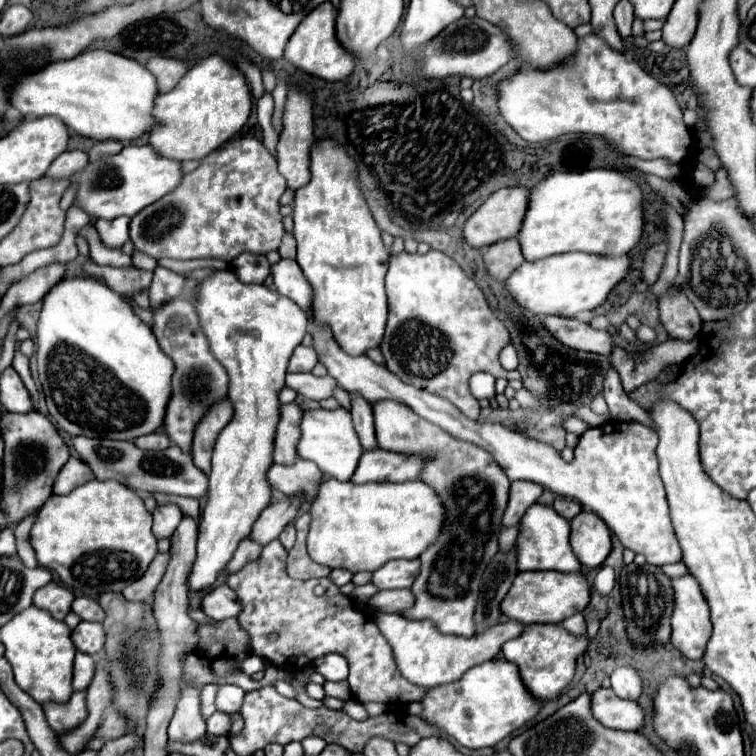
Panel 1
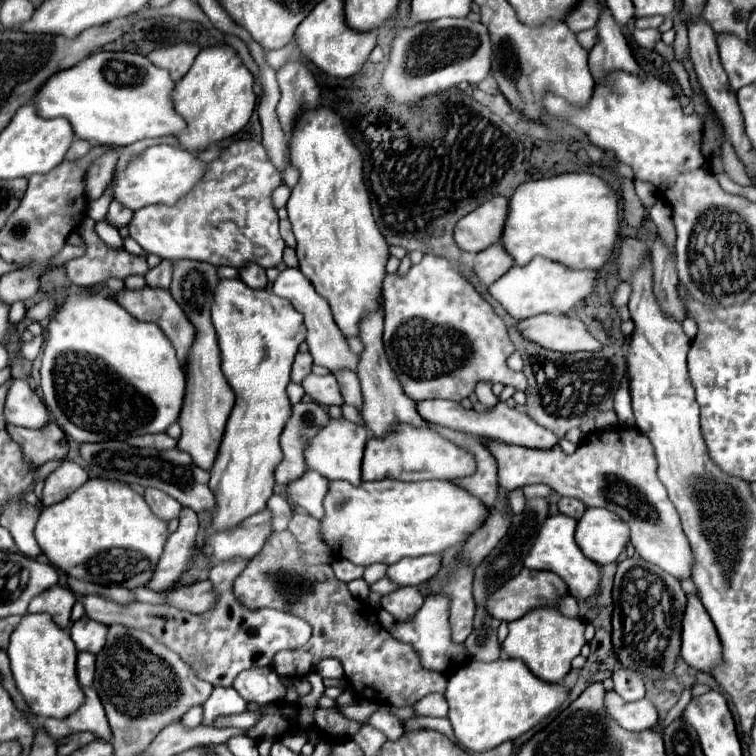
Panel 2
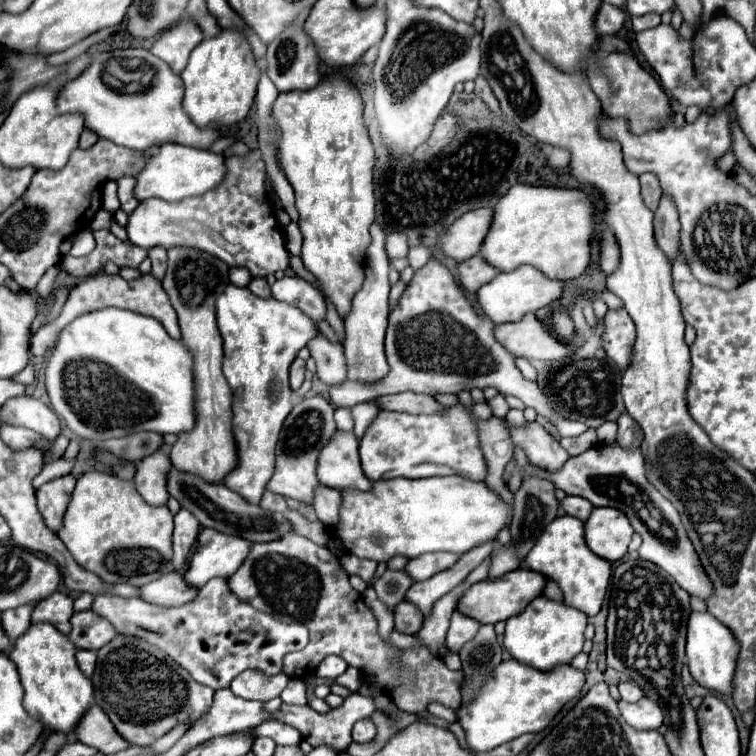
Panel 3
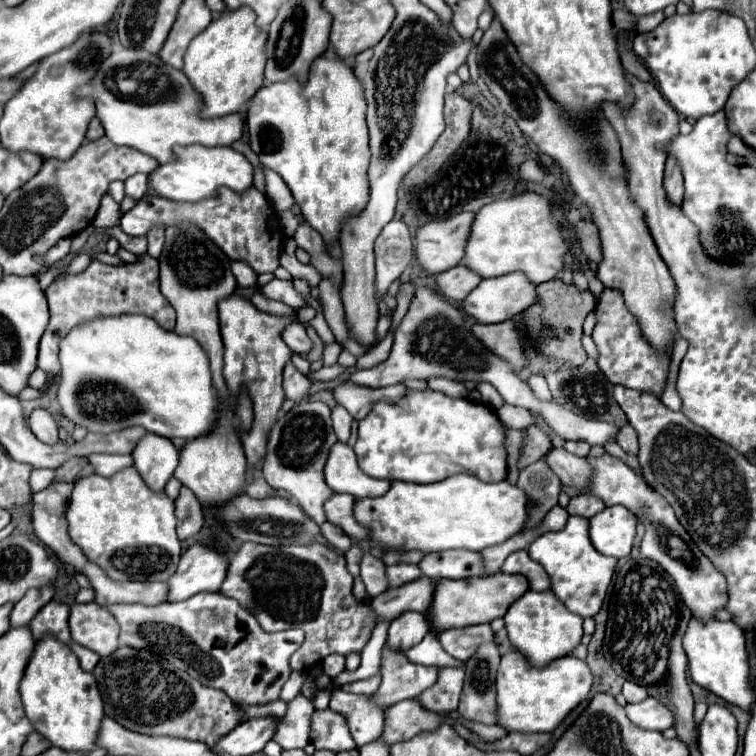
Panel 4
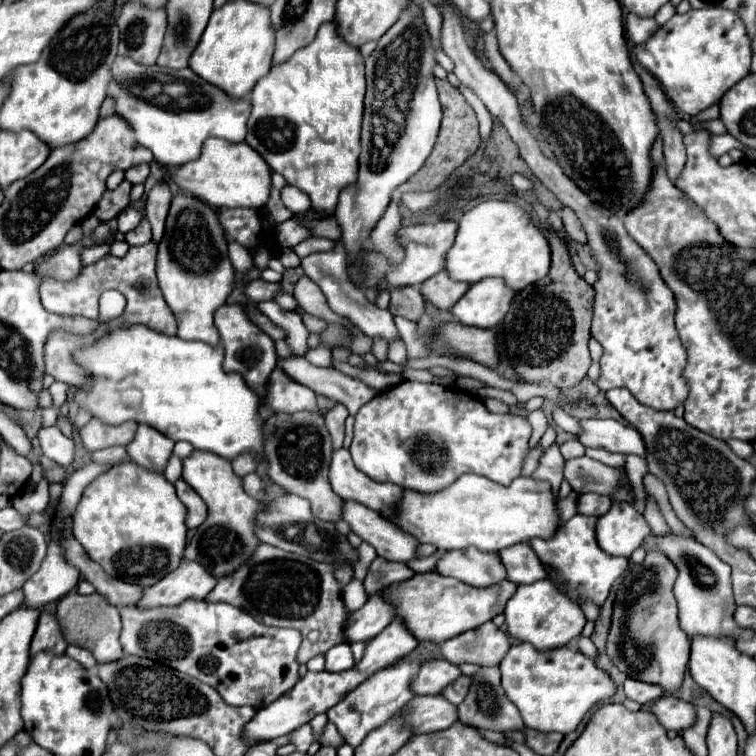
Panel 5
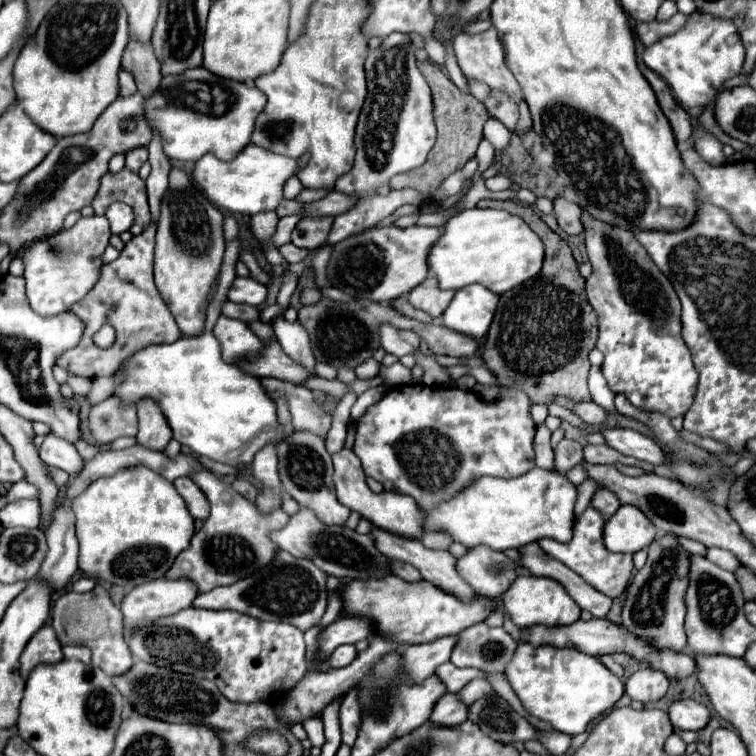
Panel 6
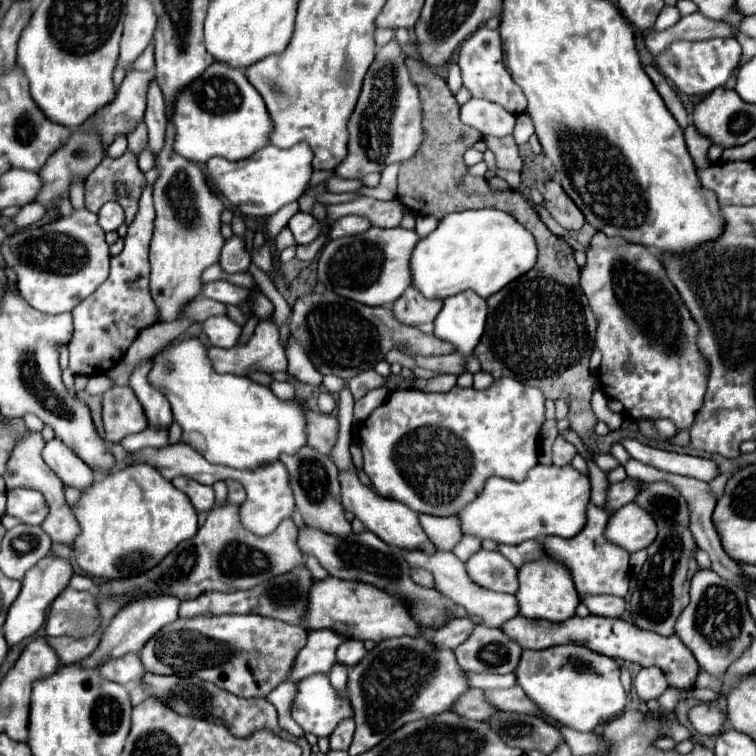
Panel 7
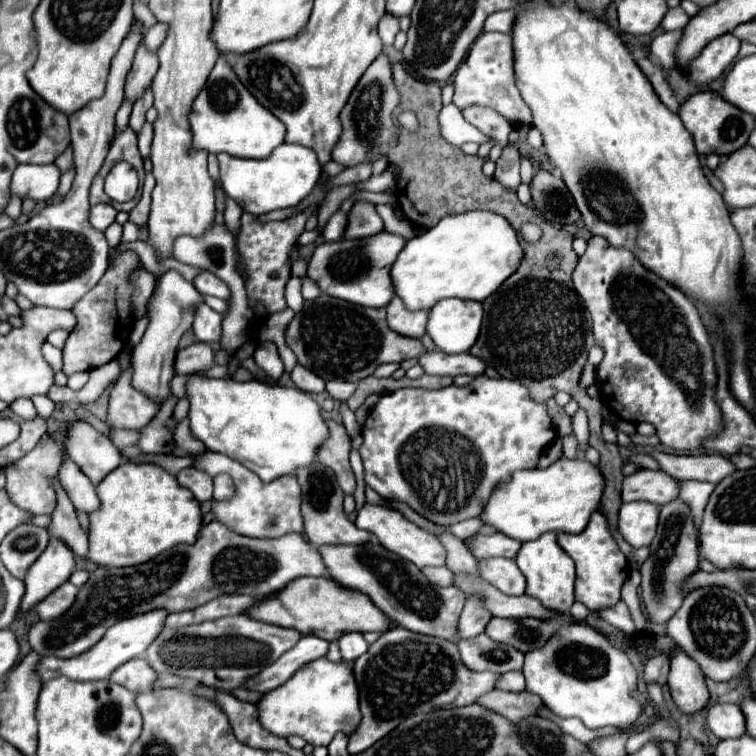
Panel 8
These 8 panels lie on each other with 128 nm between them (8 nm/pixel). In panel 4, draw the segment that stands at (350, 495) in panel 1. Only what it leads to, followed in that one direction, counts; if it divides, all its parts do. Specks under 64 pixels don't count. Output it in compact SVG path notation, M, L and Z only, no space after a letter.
M454 474L432 484L394 480L384 496L356 500L354 518L358 524L368 528L368 540L356 540L356 544L362 550L388 546L400 550L422 550L424 554L450 548L482 552L484 548L518 534L520 526L524 526L524 514L524 494L506 480L484 484L478 478L472 478L472 474Z

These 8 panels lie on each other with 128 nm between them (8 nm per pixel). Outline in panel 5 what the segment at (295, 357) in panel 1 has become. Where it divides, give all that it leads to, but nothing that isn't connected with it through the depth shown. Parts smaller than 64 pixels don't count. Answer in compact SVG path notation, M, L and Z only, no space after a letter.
M276 368L268 384L268 408L278 414L294 414L300 410L316 410L316 394L308 386L294 382L282 368Z

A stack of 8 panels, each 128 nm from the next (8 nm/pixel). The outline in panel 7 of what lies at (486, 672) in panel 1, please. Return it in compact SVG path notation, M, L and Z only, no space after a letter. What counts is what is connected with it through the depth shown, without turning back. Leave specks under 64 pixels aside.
M580 644L524 650L514 674L526 696L544 714L578 732L592 732L598 724L618 716L626 706L626 692L620 684L618 664Z

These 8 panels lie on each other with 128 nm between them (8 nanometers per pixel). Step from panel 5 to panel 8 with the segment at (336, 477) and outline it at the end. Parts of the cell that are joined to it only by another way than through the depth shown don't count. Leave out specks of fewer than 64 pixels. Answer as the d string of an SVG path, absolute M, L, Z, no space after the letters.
M366 502L358 510L356 526L362 528L362 530L368 530L370 534L374 534L384 548L388 548L388 550L392 550L392 552L396 552L396 554L400 554L404 558L410 558L410 562L414 562L418 568L424 568L424 566L444 566L446 564L446 550L440 544L440 540L434 534L428 534L426 530L420 530L416 524L408 522L396 510L390 510L390 508Z

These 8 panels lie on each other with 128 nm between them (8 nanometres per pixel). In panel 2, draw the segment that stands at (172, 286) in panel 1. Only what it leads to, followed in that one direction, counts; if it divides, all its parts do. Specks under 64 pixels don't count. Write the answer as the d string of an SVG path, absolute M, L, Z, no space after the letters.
M162 260L156 268L152 268L146 274L146 284L150 288L164 288L164 290L168 290L170 282L172 282L172 262L168 262L168 260Z

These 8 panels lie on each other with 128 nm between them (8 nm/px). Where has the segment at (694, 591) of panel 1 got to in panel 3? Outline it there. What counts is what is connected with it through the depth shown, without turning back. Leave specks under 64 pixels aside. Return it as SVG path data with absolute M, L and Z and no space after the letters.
M692 612L688 618L688 638L686 638L686 662L690 674L696 678L698 684L718 690L722 694L732 694L732 678L736 672L736 654L738 642L732 632L722 626L712 614L708 612Z

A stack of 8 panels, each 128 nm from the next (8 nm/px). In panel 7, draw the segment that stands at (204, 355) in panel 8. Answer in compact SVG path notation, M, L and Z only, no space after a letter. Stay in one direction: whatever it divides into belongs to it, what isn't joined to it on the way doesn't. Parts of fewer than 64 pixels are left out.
M274 314L268 316L266 320L262 320L252 338L246 342L246 344L240 344L240 346L234 346L230 350L224 350L224 348L210 348L208 350L208 356L214 364L214 368L220 372L220 374L238 374L238 376L248 376L250 372L266 372L266 374L272 374L272 372L284 372L286 370L286 356L284 356L284 348L280 344L280 332L278 332L278 326L274 322Z

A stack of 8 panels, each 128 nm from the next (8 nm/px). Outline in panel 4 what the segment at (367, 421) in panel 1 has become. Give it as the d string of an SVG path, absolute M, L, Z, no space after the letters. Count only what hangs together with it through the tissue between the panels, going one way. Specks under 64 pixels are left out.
M300 322L290 324L290 326L284 330L282 338L284 338L284 342L286 342L296 354L308 354L308 352L312 350L312 346L314 346L312 340L310 340L308 334L306 334L304 324L300 324Z

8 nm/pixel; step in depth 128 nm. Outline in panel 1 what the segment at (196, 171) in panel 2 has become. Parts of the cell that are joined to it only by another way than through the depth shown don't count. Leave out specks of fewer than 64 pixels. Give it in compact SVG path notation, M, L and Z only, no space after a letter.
M124 146L118 154L90 160L70 182L76 184L76 198L72 206L82 208L90 218L118 218L136 216L142 208L154 204L160 196L172 192L180 184L180 162L168 162L168 158L156 158L150 146Z

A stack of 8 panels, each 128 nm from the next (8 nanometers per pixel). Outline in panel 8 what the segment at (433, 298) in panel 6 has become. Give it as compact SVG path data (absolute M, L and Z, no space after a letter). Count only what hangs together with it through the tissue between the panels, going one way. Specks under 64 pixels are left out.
M396 296L388 306L388 326L404 336L410 338L422 338L422 334L426 332L426 324L428 324L428 314L430 310L408 310L404 306L404 302Z

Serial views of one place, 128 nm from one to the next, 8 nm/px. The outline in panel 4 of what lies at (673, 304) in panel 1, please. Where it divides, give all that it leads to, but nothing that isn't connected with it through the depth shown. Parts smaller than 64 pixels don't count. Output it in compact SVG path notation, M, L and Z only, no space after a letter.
M670 158L666 160L666 172L664 172L664 192L666 198L672 206L680 206L682 204L682 192L684 192L684 184L682 184L682 174L680 168L676 166L676 160Z

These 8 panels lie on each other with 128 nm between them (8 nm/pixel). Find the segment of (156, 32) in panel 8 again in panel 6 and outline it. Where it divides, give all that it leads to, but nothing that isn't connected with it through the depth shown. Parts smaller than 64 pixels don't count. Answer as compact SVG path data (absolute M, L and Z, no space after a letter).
M120 72L120 96L132 96L136 92L136 84L130 74Z

